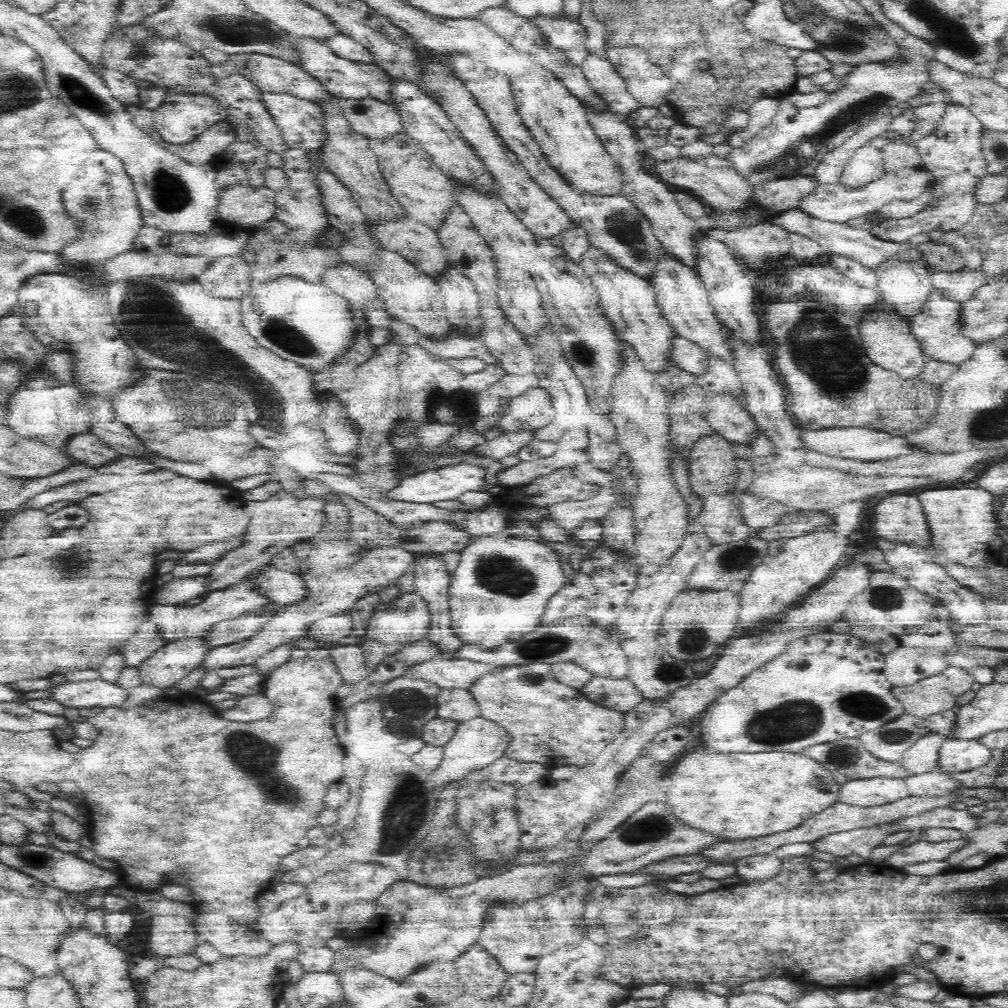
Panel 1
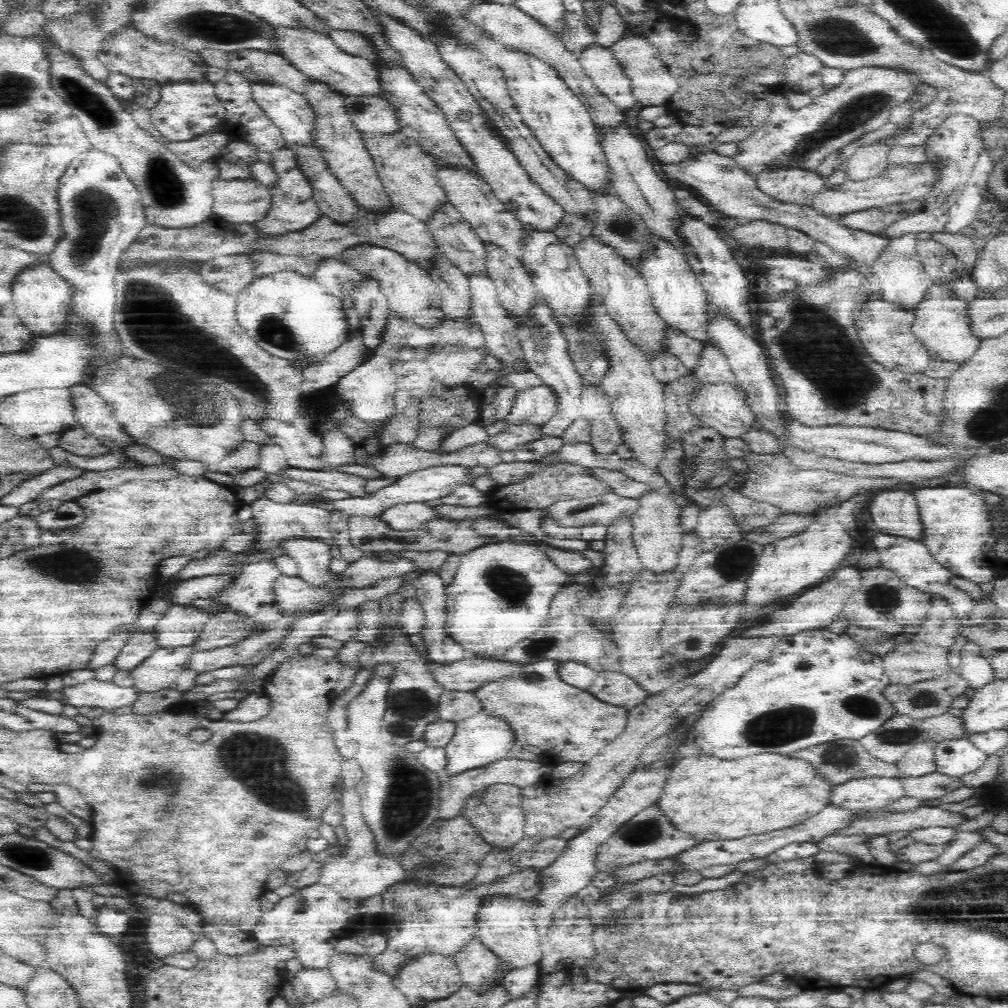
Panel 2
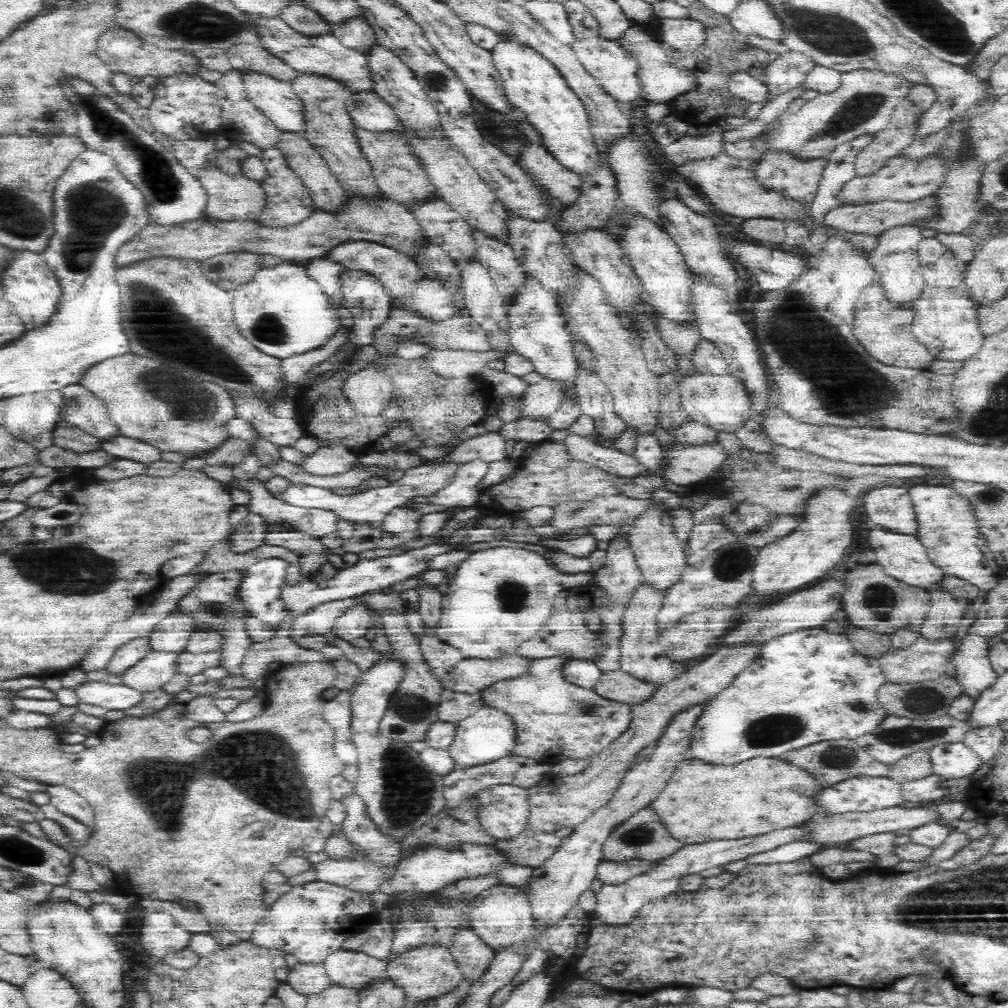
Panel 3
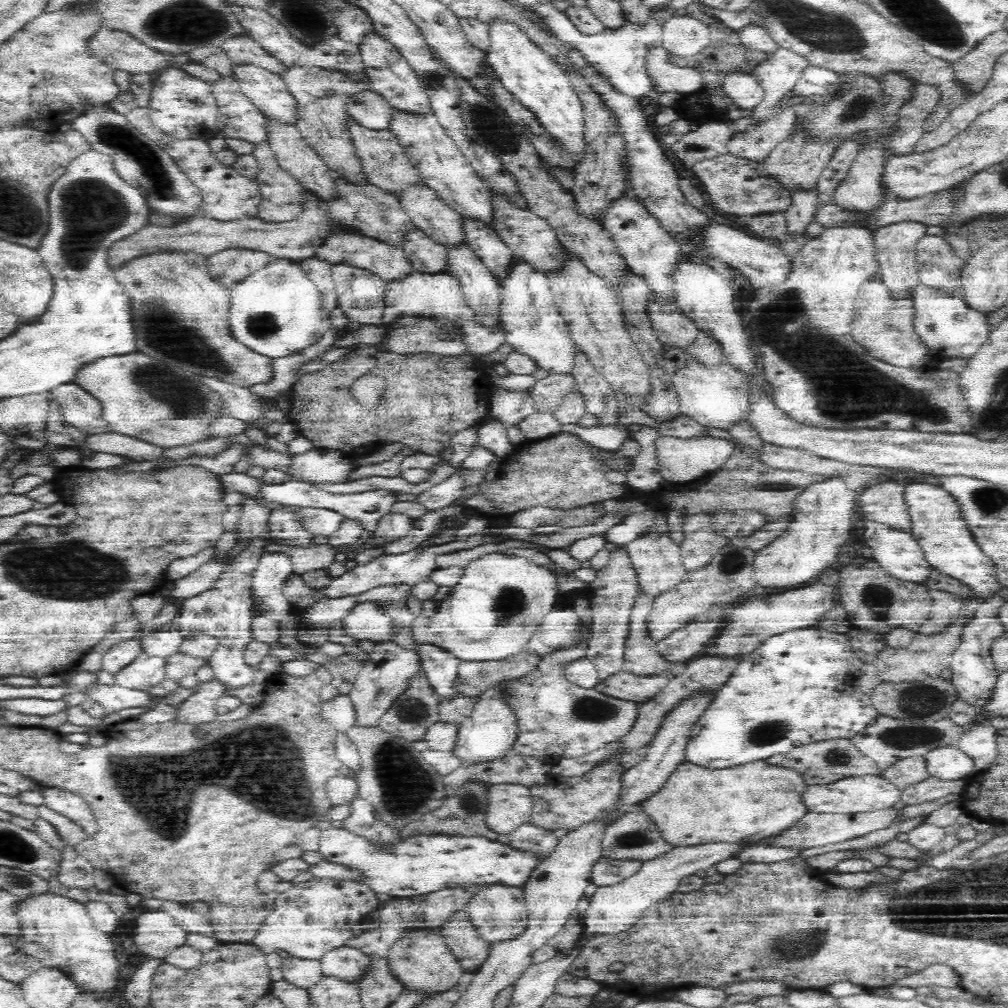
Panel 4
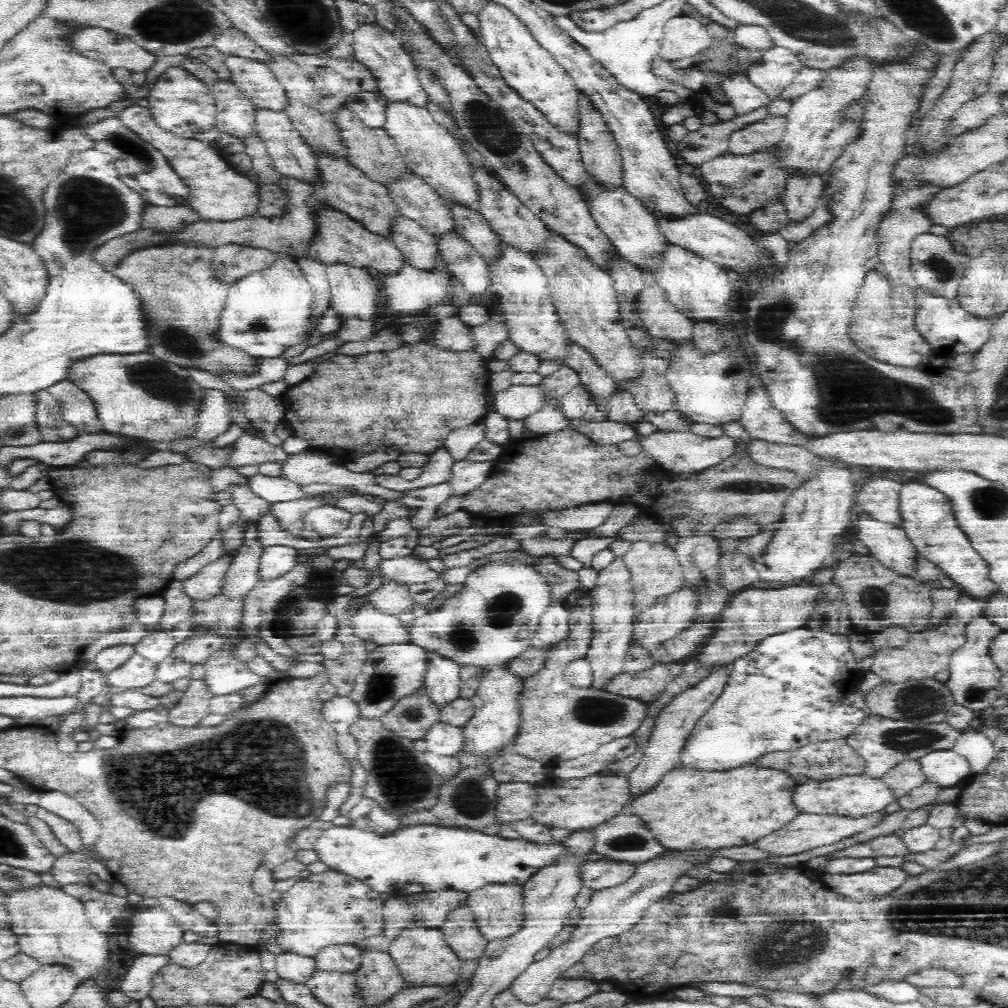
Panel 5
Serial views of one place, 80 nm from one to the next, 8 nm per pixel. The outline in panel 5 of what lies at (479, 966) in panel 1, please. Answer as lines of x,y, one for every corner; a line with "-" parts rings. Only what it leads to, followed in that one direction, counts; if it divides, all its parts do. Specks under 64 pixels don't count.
467,907
453,910
440,926
446,944
460,960
480,960
489,940
478,930
472,911

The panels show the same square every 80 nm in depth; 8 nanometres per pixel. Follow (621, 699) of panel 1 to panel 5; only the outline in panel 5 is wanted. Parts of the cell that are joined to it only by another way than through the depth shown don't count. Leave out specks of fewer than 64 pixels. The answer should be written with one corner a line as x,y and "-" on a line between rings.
661,663
639,673
620,673
602,686
604,691
618,696
632,698
643,703
656,700
669,682
682,672
678,663

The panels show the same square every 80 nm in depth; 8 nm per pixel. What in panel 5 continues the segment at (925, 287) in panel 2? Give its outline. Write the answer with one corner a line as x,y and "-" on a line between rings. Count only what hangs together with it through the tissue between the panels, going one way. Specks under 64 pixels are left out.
926,187
919,191
897,191
896,198
893,200
893,208
897,210
893,215
886,217
876,230
877,255
881,262
880,272
894,288
914,288
916,286
915,274
912,271
912,245
914,239
920,235
928,233
928,228
932,223
916,211
916,204
928,200
934,192
938,192
938,187

